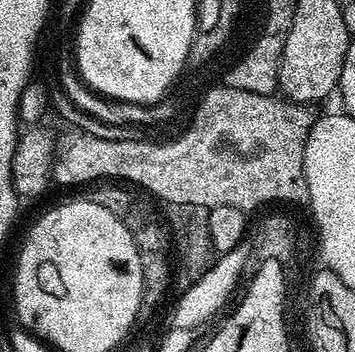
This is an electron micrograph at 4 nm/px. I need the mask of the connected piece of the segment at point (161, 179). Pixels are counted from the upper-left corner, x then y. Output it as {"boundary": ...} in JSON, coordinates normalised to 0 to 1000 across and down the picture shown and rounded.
{"boundary":[[[597,259],[563,304],[552,361],[530,375],[507,406],[473,418],[431,418],[408,395],[282,395],[234,378],[203,378],[194,395],[169,395],[146,463],[144,506],[169,517],[180,537],[211,528],[225,509],[268,497],[349,497],[392,511],[451,554],[473,557],[513,582],[569,582],[589,594],[648,582],[690,605],[710,605],[741,577],[777,577],[803,565],[811,577],[854,580],[868,563],[868,528],[856,500],[856,426],[873,366],[890,352],[882,307],[851,293],[825,293],[803,276],[755,270],[738,281],[685,259]]]}

